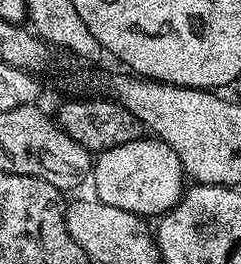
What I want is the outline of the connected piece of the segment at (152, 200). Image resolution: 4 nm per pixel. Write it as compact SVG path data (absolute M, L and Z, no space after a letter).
M143 136L128 144L108 148L92 162L96 198L146 220L157 219L173 210L184 193L182 178L184 171L176 152L172 152L172 148L168 148L168 144L161 142L157 136Z

